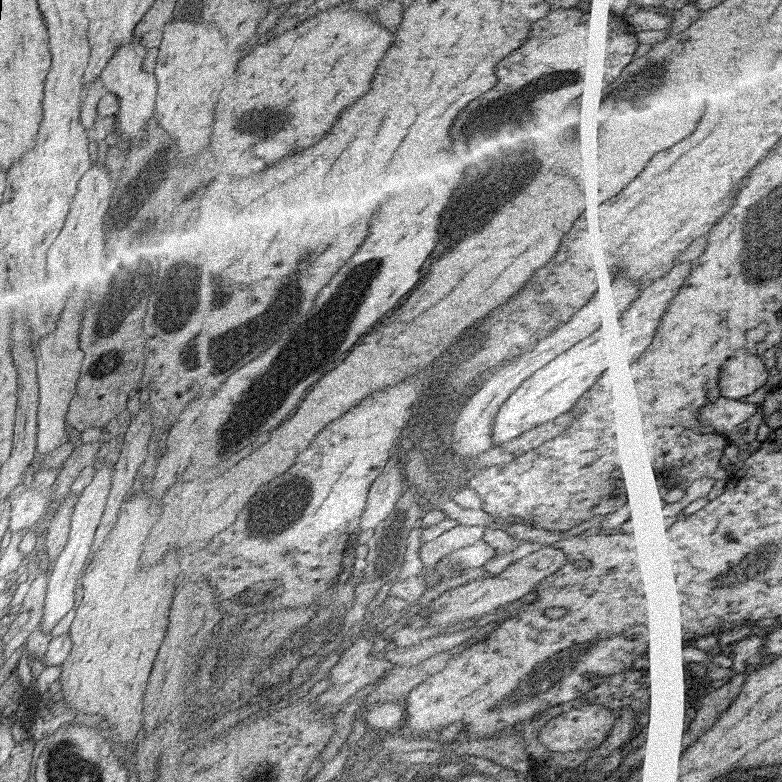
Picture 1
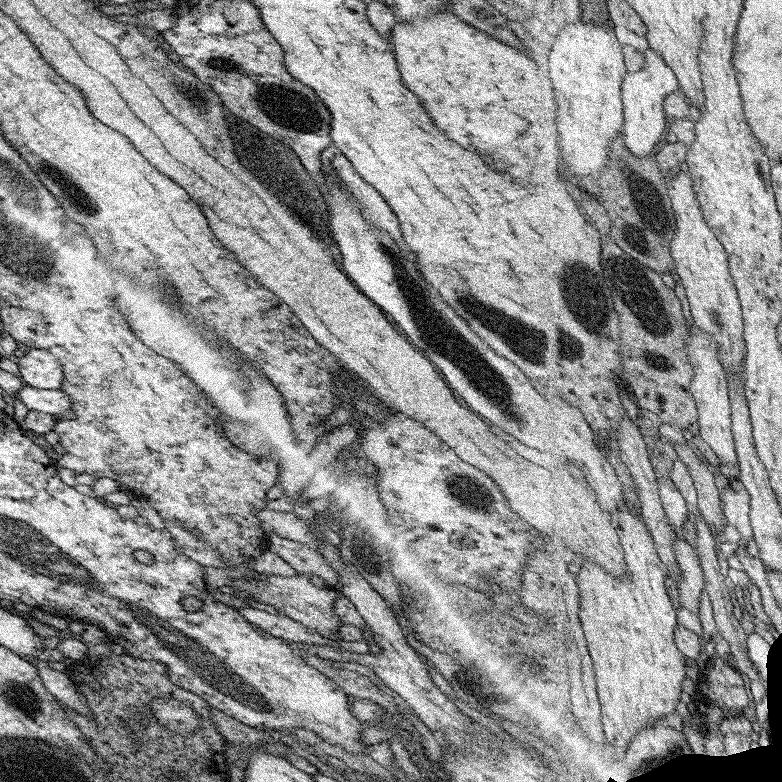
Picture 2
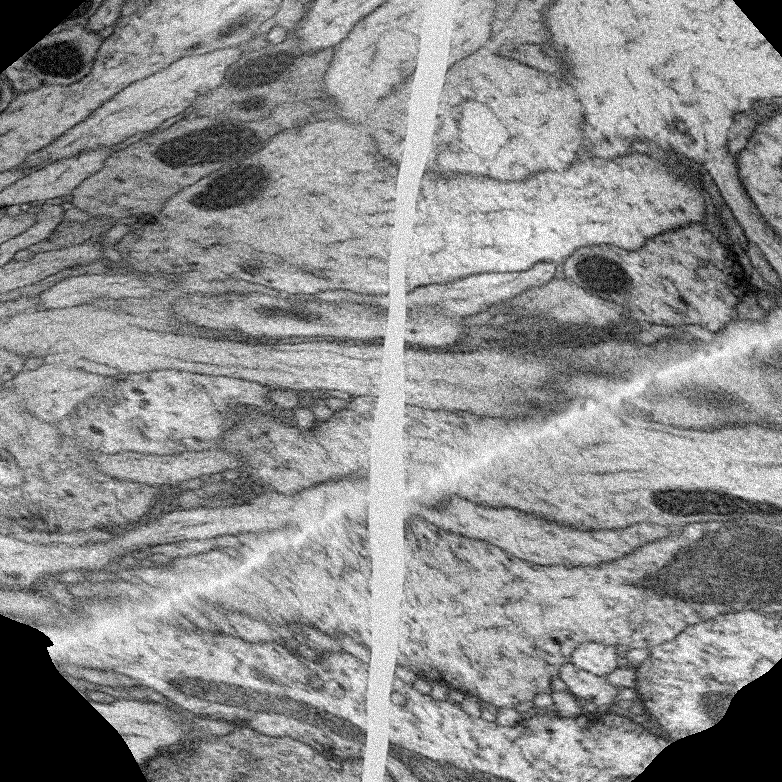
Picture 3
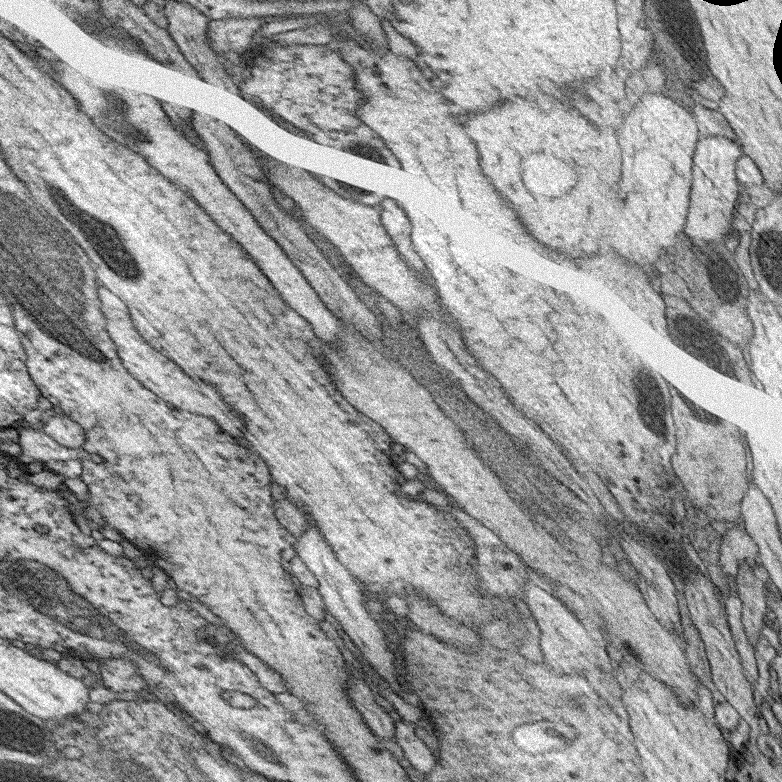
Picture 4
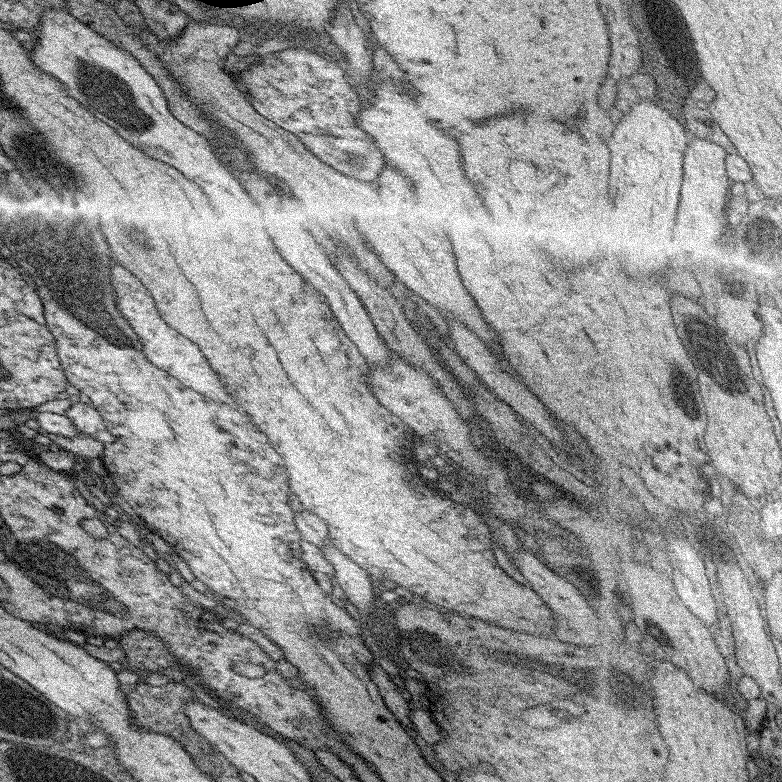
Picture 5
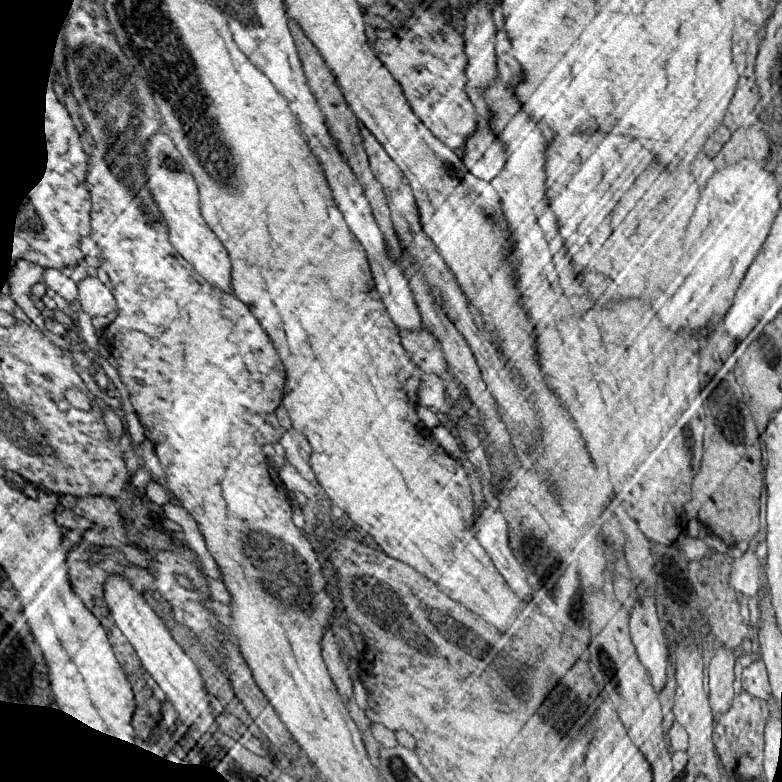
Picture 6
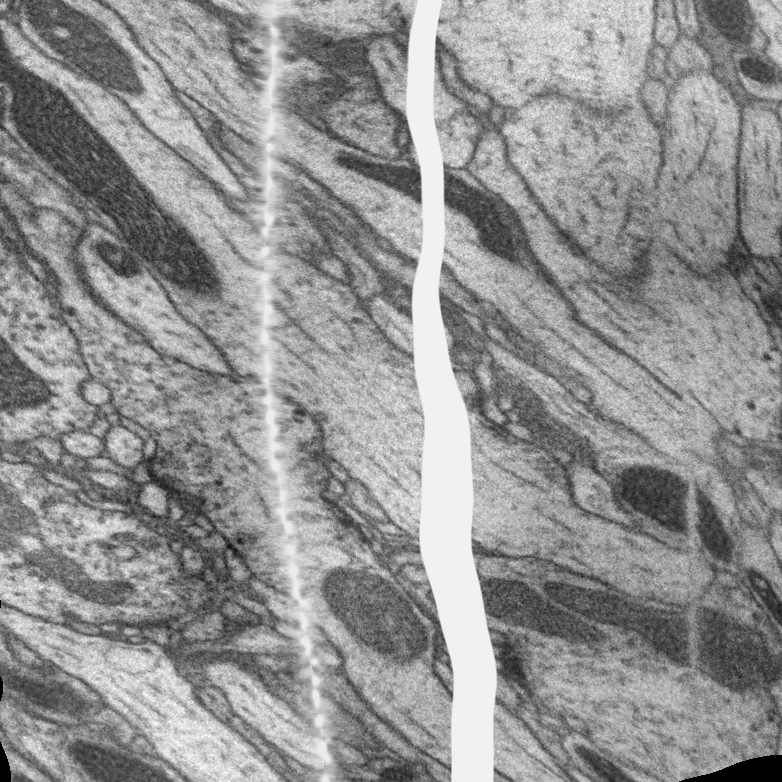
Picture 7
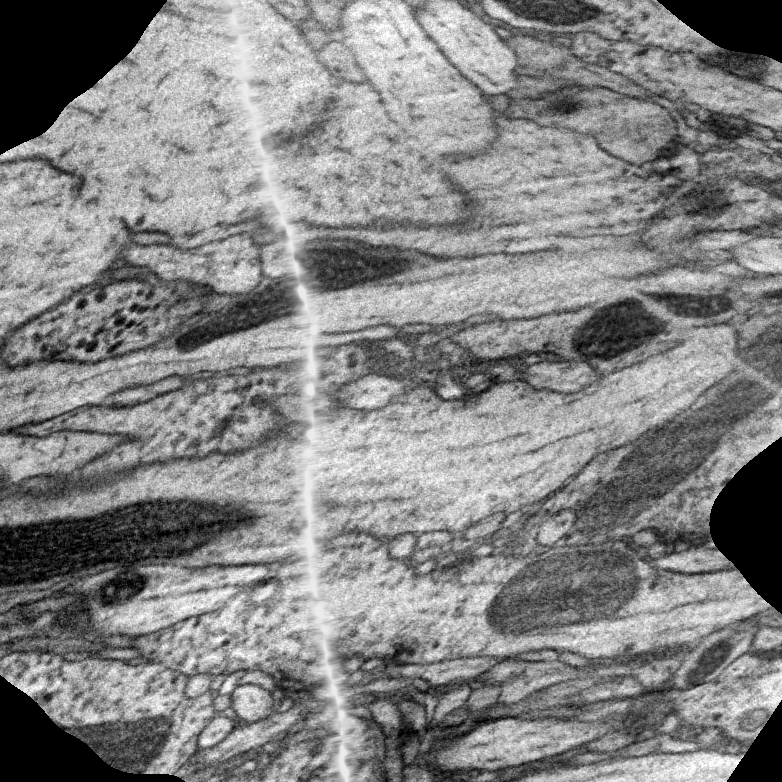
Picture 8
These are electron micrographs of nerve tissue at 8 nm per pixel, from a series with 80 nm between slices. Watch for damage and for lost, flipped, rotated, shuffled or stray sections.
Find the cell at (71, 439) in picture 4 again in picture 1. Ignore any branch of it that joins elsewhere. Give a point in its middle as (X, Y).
(742, 376)

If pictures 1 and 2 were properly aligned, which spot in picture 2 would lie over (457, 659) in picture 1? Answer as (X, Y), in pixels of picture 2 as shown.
(295, 651)

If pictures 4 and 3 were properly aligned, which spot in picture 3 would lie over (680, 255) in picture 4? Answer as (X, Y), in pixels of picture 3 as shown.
(297, 84)

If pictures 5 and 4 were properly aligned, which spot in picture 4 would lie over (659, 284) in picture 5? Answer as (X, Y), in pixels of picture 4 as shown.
(656, 291)

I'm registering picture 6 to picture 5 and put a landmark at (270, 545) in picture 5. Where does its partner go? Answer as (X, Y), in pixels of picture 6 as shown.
(251, 450)

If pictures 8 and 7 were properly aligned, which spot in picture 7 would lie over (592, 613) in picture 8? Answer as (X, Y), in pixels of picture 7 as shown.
(375, 655)

